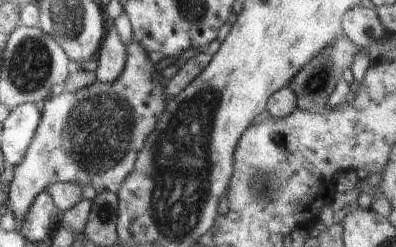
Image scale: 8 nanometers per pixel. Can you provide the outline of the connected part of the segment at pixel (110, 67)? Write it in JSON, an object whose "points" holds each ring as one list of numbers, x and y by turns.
{"points":[[115,25,109,26,107,37,102,41,98,50,99,59,97,59,96,81,101,83,115,83,126,63,126,48,123,41,119,39,119,33]]}

